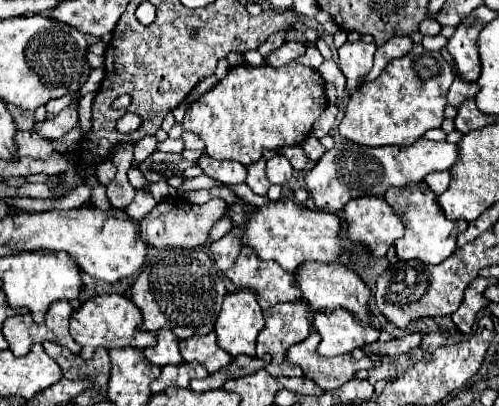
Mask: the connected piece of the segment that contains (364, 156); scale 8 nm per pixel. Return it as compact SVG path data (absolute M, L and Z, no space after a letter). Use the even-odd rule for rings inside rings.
M418 139L408 147L364 147L356 143L334 145L308 171L306 187L320 211L340 211L352 197L376 195L382 197L388 187L404 187L422 181L426 173L446 171L458 161L458 145L448 141ZM352 151L352 153L350 153Z

